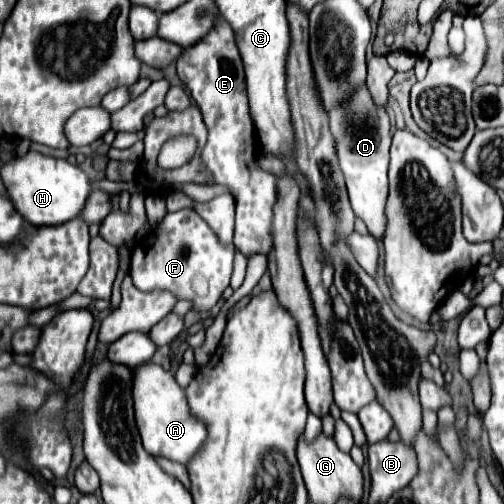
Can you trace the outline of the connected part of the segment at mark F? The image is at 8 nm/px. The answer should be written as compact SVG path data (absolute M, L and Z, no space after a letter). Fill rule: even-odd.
M177 210L163 218L159 230L137 242L131 252L129 276L143 292L167 290L175 294L177 300L189 300L191 310L205 312L219 302L223 290L229 286L233 256L235 246L221 244L215 232L207 226L207 222L201 220L195 210Z

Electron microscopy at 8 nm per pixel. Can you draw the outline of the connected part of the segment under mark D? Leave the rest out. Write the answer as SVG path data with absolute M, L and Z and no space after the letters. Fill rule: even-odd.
M361 86L355 92L355 96L345 104L345 108L329 112L329 122L337 142L339 166L345 174L353 212L357 218L361 218L367 224L371 236L375 236L377 240L383 240L383 230L387 228L385 202L389 194L389 184L387 184L389 146L391 146L389 116L383 108L377 108L373 104L367 86Z

